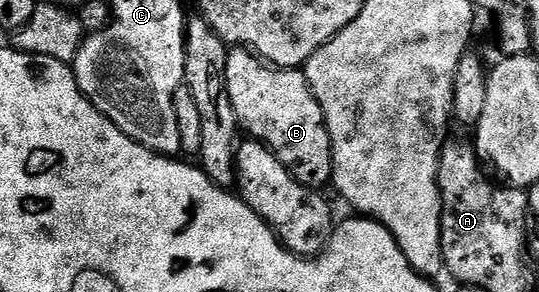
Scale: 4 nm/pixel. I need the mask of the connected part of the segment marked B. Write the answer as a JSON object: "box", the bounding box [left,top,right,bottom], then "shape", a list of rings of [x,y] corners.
{"box":[225,48,333,190],"shape":[[[231,48],[227,51],[225,80],[239,125],[251,133],[248,135],[254,141],[268,146],[283,167],[308,190],[319,190],[331,182],[333,152],[329,128],[302,69],[281,70],[246,48]]]}

